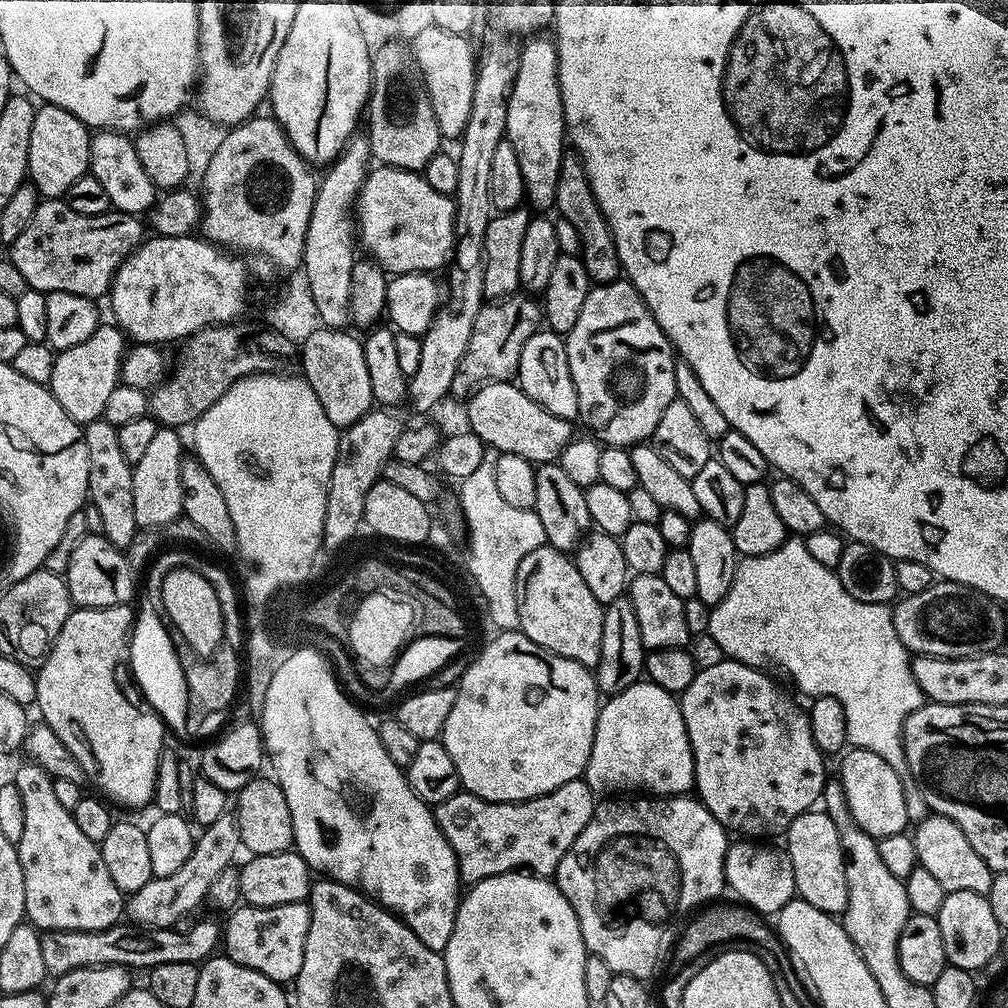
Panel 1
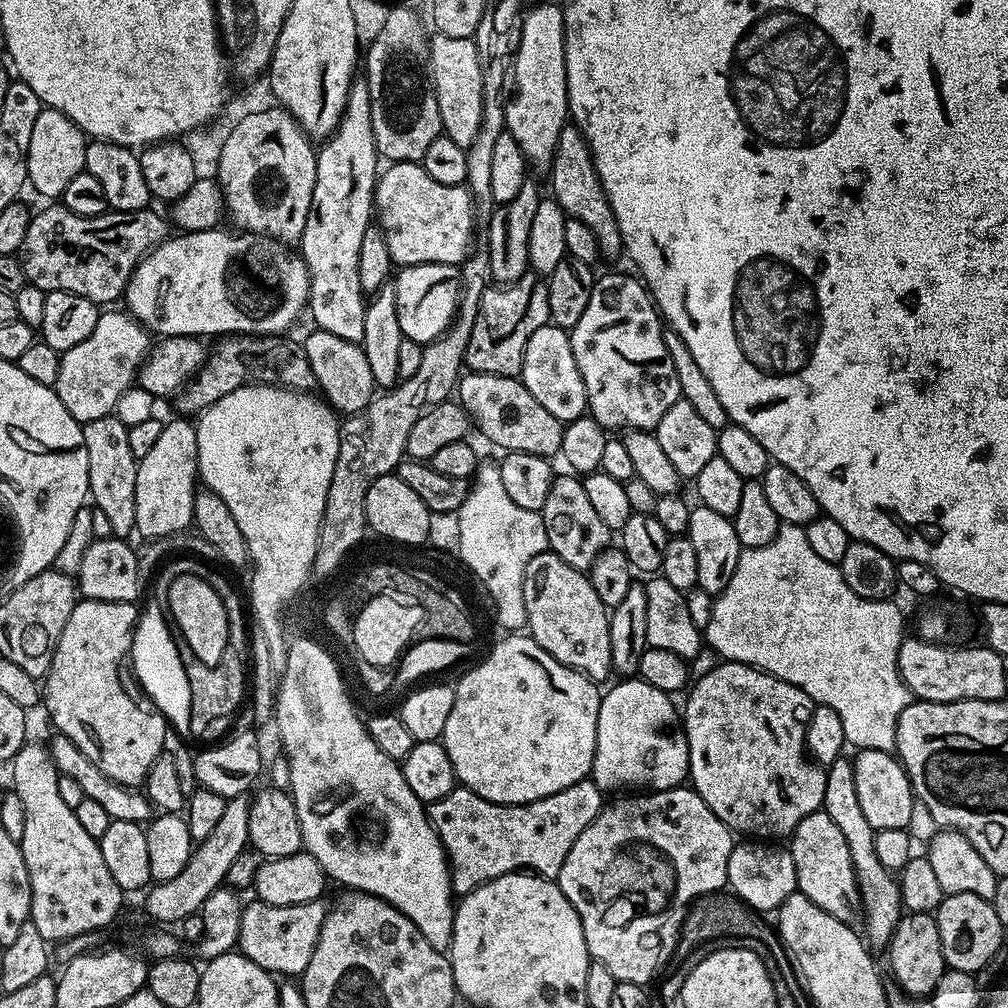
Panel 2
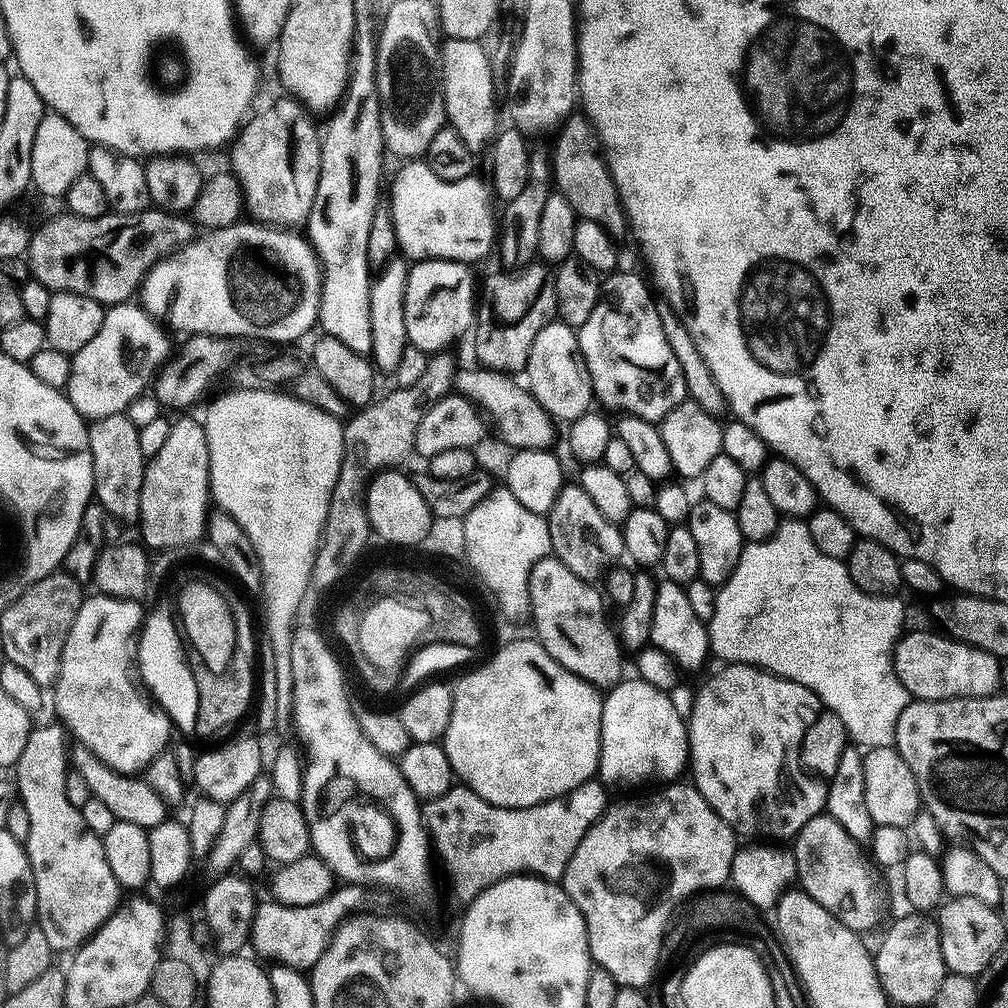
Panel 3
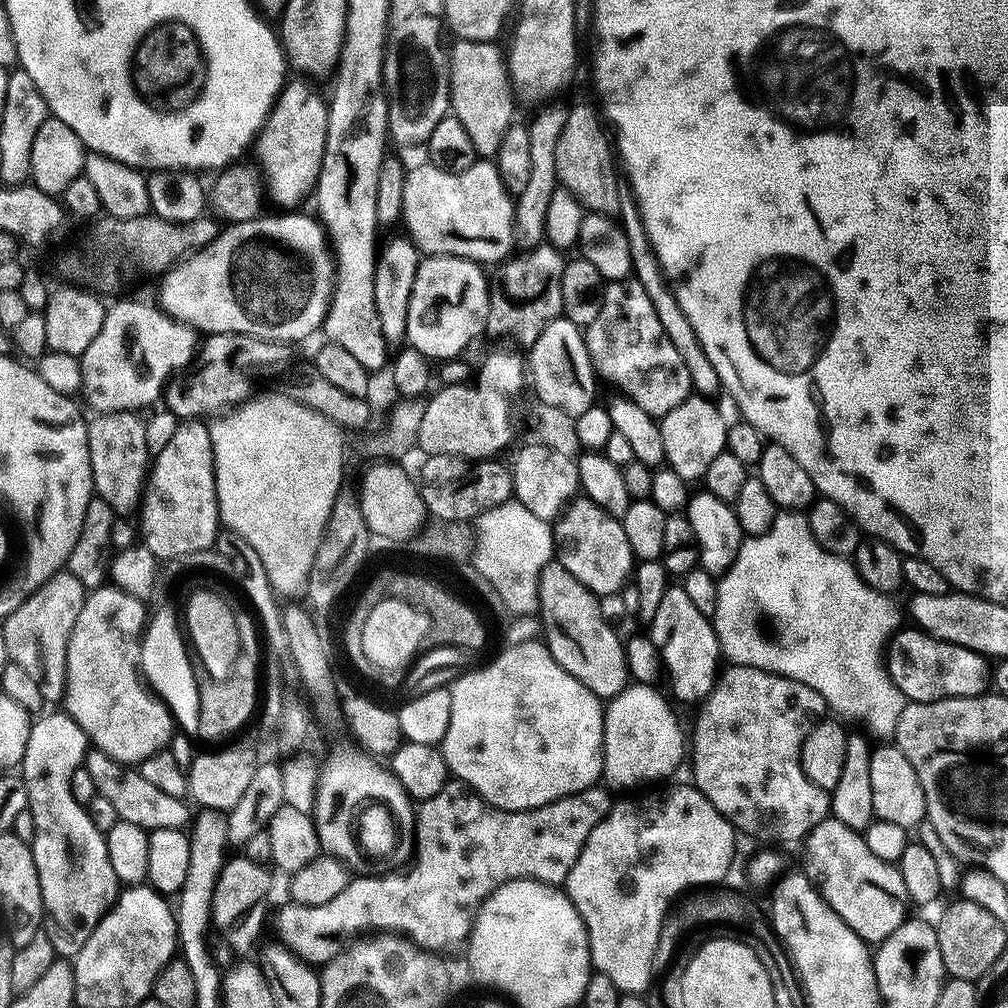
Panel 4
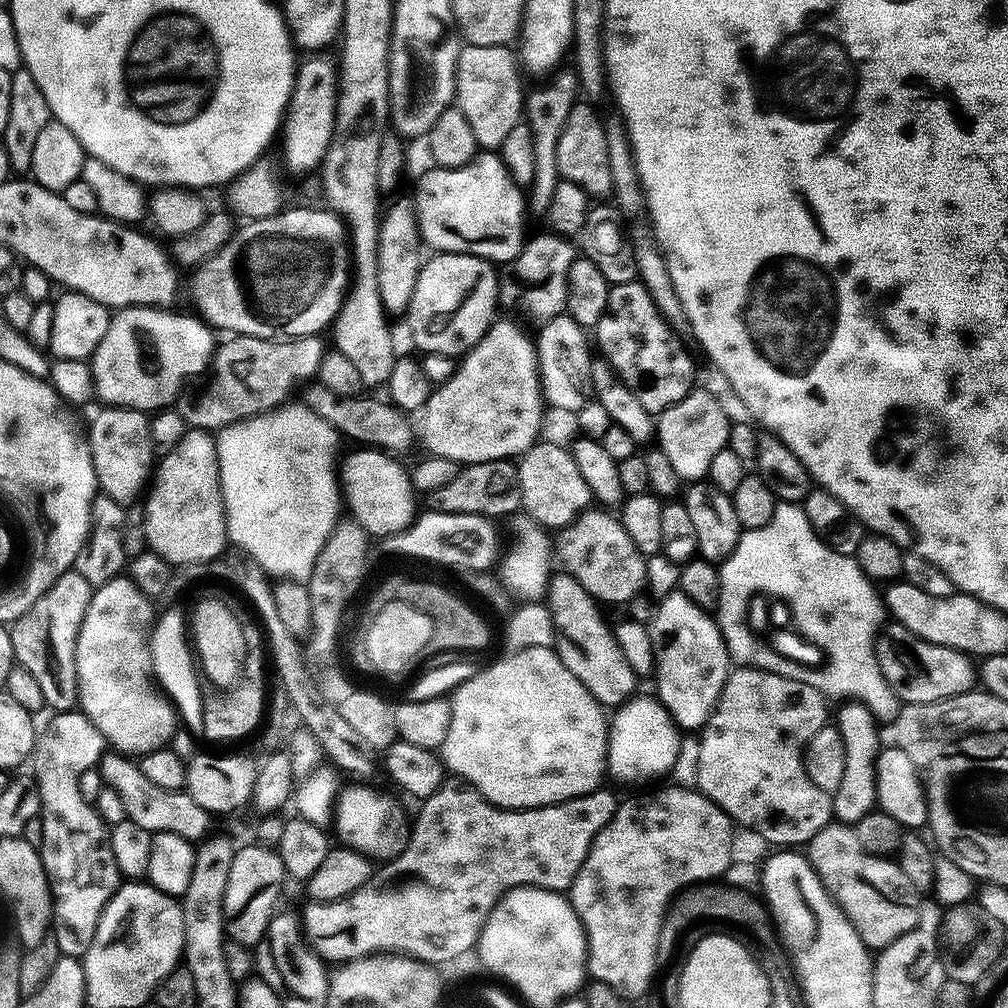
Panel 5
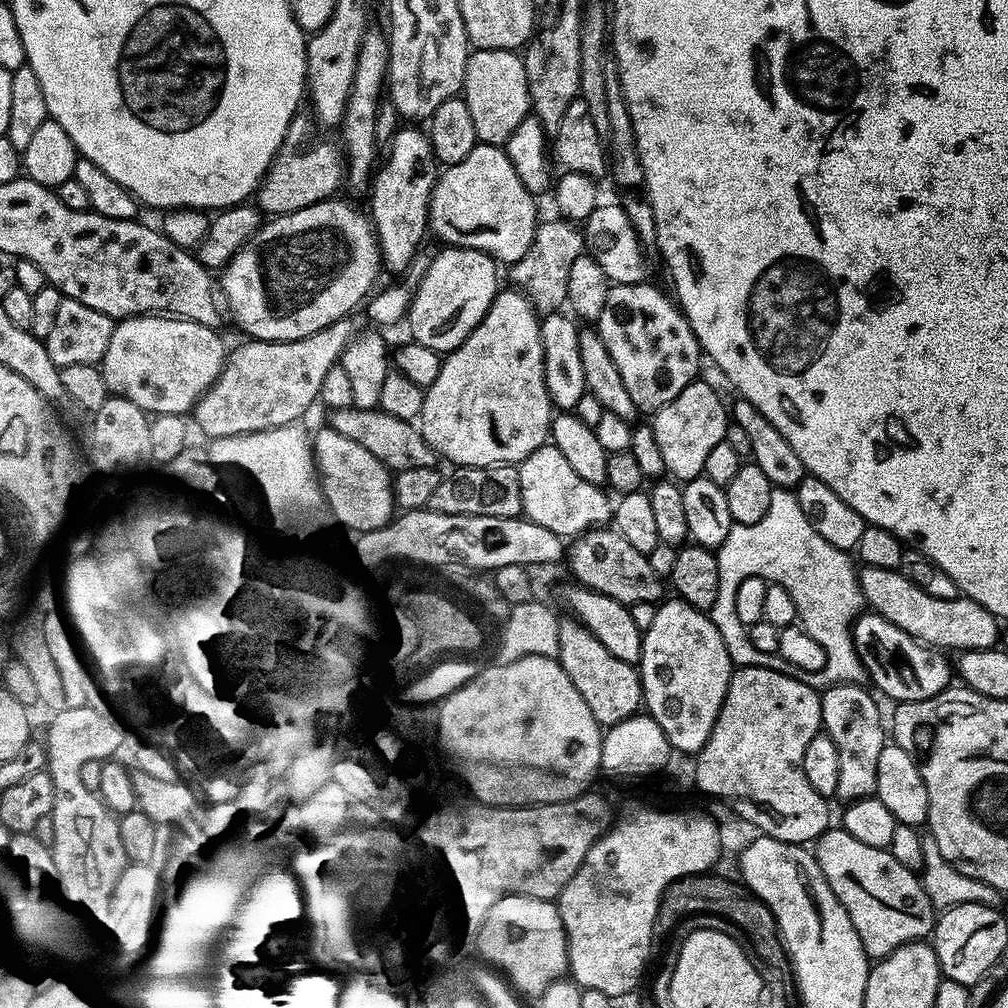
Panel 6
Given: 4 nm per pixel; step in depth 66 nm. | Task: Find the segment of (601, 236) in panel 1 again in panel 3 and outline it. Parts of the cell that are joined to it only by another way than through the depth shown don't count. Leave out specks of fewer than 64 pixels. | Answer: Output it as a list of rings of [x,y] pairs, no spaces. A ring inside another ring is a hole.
[[[572,114],[559,125],[556,145],[550,148],[550,163],[555,191],[561,192],[570,202],[580,220],[589,220],[604,228],[608,235],[619,238],[629,231],[630,225],[620,202],[620,191],[612,180],[608,162],[596,137],[596,130],[583,114]]]

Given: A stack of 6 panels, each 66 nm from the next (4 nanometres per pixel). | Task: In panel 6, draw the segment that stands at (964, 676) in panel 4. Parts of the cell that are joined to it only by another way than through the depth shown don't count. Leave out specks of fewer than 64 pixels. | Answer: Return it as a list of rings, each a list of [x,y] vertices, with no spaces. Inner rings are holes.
[[[868,610],[856,617],[852,625],[852,641],[864,664],[867,679],[876,683],[877,693],[885,692],[892,702],[934,698],[953,683],[954,668],[950,660],[948,664],[943,651],[921,644],[877,612]]]

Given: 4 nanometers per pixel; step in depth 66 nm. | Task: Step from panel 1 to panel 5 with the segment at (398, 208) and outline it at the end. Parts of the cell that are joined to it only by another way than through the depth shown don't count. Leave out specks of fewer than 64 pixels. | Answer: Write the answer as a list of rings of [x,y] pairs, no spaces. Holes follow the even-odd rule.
[[[480,150],[477,151],[476,155],[473,157],[468,164],[463,165],[460,168],[448,169],[439,168],[437,166],[430,167],[428,173],[421,178],[417,188],[416,196],[414,195],[414,203],[416,205],[416,221],[420,227],[420,239],[425,245],[428,244],[437,253],[441,252],[461,252],[462,254],[470,254],[471,256],[481,256],[483,260],[491,260],[493,264],[497,266],[503,266],[510,260],[516,259],[519,256],[520,251],[524,249],[526,243],[526,235],[524,236],[524,212],[526,216],[526,196],[523,192],[521,185],[514,182],[514,178],[506,171],[504,168],[504,161],[500,159],[499,155],[492,150]]]

